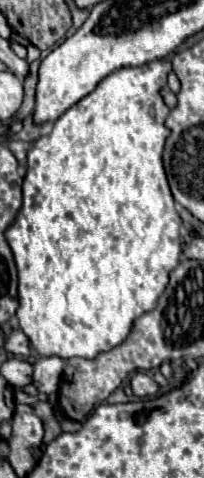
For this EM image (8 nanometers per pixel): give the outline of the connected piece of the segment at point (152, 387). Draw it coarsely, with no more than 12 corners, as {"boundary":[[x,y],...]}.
{"boundary":[[146,373],[132,377],[132,391],[138,397],[152,397],[160,389]]}

